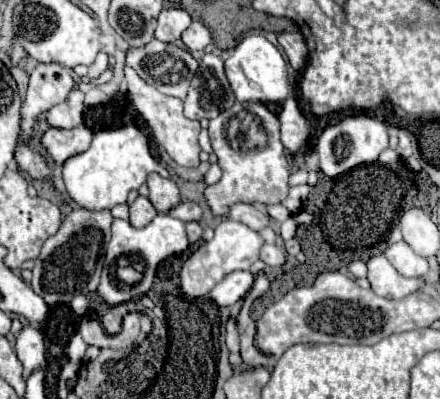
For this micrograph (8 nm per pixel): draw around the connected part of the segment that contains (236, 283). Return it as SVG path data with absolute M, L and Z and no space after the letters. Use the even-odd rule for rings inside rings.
M234 271L228 277L224 277L210 293L210 297L220 305L220 307L230 307L238 299L246 297L246 293L254 285L254 275L250 271Z

